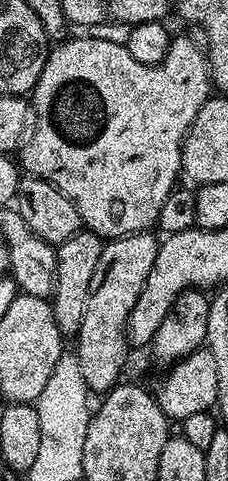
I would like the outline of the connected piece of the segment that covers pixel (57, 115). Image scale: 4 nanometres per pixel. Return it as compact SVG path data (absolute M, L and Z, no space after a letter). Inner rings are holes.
M88 36L73 38L62 46L54 45L49 51L49 59L43 64L43 72L31 91L31 129L27 137L19 147L19 165L26 175L34 178L42 178L50 182L79 212L84 229L92 230L103 240L122 238L128 234L140 234L157 226L159 208L163 208L163 200L178 185L177 177L182 177L181 169L181 146L184 144L186 134L195 120L196 113L203 108L204 104L211 97L211 79L209 77L209 60L203 49L202 43L193 38L174 37L169 44L167 56L154 66L139 64L131 52L127 52L125 45L111 43L106 40L97 40Z

